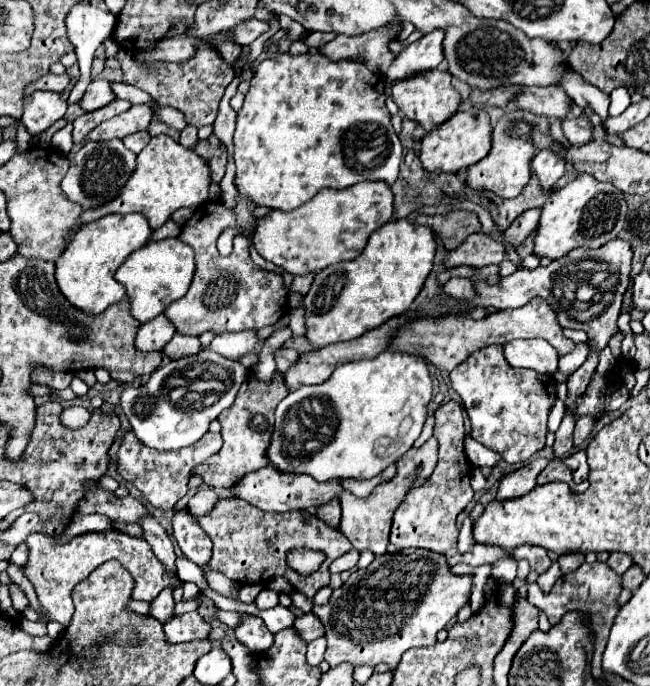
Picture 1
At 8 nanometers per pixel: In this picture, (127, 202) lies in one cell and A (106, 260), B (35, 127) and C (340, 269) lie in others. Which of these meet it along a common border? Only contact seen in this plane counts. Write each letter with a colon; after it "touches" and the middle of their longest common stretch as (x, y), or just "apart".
A: touches (122, 213)
B: apart
C: apart

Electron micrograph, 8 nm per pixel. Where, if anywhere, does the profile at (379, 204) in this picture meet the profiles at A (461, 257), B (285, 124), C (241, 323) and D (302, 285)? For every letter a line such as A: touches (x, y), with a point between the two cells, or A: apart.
A: apart
B: touches (332, 188)
C: touches (254, 231)
D: touches (304, 274)

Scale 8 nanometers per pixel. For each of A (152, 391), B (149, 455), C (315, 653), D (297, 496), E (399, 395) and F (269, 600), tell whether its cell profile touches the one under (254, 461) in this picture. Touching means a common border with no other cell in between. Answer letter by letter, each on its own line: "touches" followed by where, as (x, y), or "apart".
A: touches (235, 395)
B: touches (212, 454)
C: apart
D: touches (247, 475)
E: touches (270, 444)
F: apart

